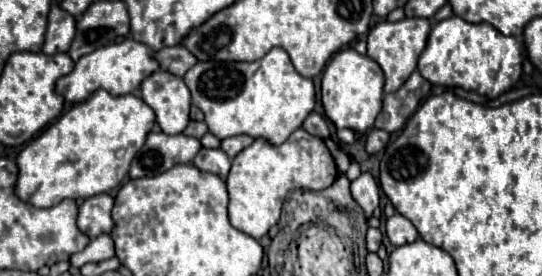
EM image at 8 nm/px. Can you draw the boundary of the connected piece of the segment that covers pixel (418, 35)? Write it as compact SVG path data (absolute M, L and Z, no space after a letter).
M404 18L400 22L380 22L368 34L368 56L380 64L386 74L384 92L396 92L416 70L418 58L426 48L432 22L426 18Z

